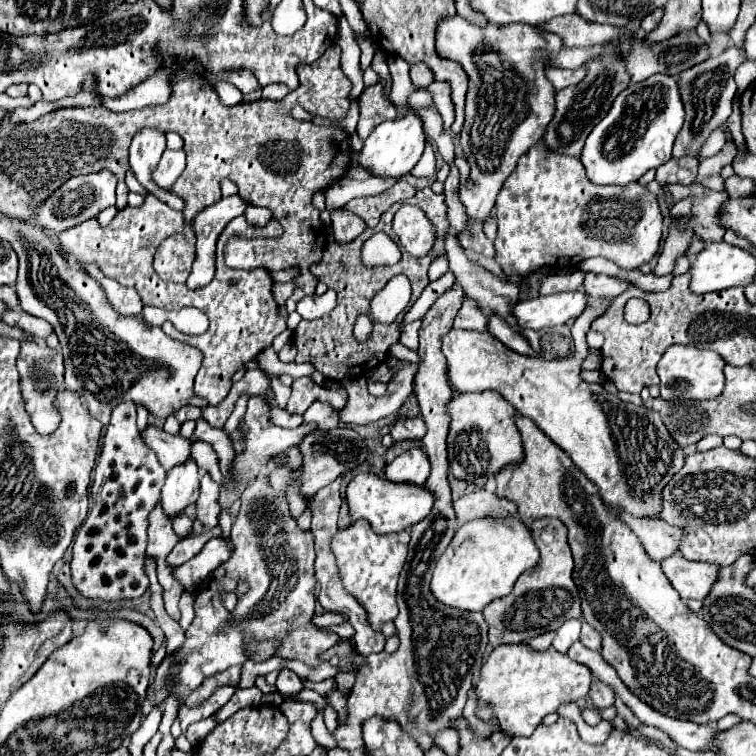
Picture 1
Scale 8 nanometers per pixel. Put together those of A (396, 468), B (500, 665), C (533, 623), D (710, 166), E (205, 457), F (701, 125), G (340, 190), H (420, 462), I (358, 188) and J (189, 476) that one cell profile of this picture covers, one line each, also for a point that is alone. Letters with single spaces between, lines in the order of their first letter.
A H
B
C
D
E
F
G I
J

